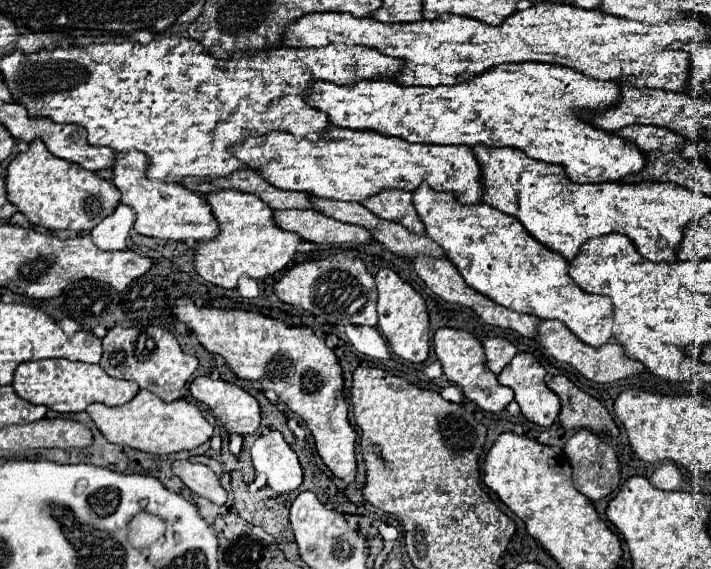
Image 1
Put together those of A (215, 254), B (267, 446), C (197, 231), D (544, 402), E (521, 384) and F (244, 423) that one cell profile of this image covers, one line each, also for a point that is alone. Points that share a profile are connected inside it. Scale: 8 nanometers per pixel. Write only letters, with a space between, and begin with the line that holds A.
A
B
C
D E
F

